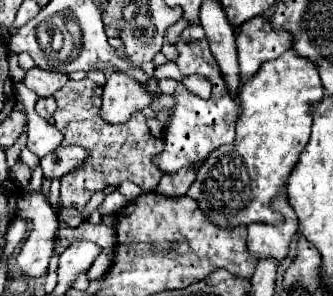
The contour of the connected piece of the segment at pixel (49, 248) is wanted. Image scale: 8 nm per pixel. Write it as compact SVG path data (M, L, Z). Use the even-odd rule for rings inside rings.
M41 192L23 194L17 206L17 214L33 222L33 230L27 236L19 256L17 266L27 278L37 278L47 274L49 260L53 256L53 236L57 230L57 214L49 206Z

